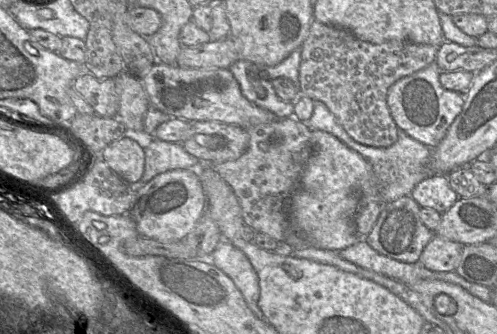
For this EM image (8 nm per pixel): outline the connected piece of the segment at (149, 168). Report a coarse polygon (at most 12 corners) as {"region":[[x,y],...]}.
{"region":[[142,138],[143,186],[160,173],[199,162],[180,143]]}

